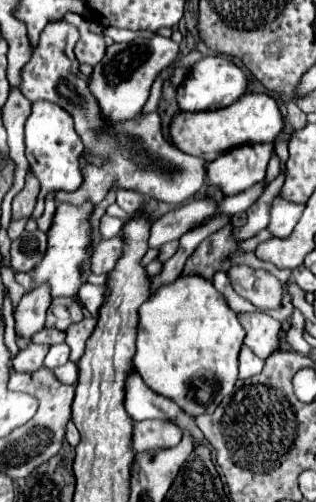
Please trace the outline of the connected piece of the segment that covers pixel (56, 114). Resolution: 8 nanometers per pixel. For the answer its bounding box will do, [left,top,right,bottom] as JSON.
[26,101,84,219]

